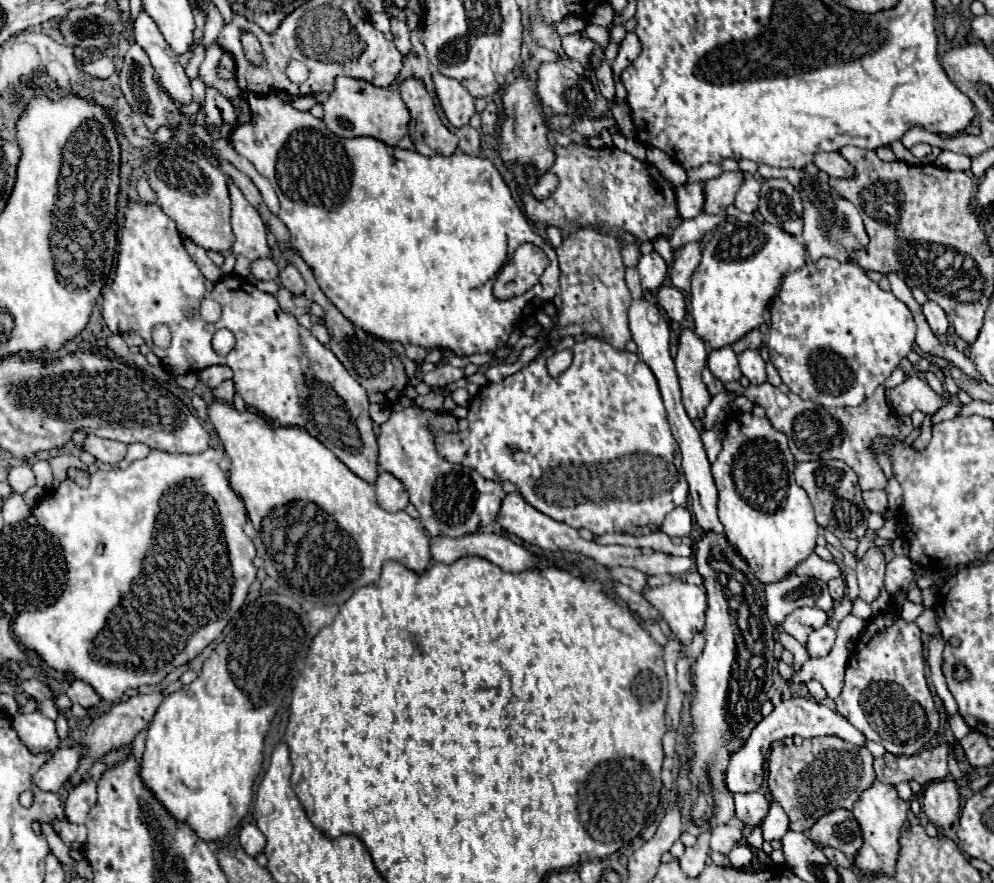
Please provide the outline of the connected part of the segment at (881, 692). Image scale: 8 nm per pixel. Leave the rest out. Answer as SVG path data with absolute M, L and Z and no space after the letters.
M888 608L872 616L848 656L844 688L836 698L836 710L854 728L860 728L866 740L882 744L894 756L912 756L924 750L938 732L940 716L928 688L928 662L920 636L916 622L902 620L898 610Z

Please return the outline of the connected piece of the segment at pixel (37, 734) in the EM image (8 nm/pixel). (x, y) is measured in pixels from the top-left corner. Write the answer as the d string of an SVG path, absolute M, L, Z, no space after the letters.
M38 710L32 714L14 714L12 726L20 734L20 740L34 752L56 750L60 746L56 724L42 716Z

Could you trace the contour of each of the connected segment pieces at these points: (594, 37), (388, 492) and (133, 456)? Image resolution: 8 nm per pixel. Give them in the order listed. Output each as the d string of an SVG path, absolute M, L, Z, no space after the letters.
M588 24L586 30L584 30L582 34L584 34L586 38L590 38L592 42L600 44L602 48L606 48L606 44L608 44L608 40L610 40L610 32L608 32L606 28L602 28L602 26L594 26L594 24Z
M380 472L374 486L376 486L378 504L386 512L400 512L400 510L404 510L408 506L408 492L404 490L402 482L396 480L392 474Z
M142 443L128 445L127 454L125 458L117 464L117 467L119 469L127 468L134 460L146 457L149 452L150 448Z

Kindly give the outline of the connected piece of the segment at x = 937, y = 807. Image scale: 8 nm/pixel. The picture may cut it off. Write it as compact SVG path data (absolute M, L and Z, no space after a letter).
M952 778L932 782L922 794L922 812L930 824L946 832L960 814L960 790Z

